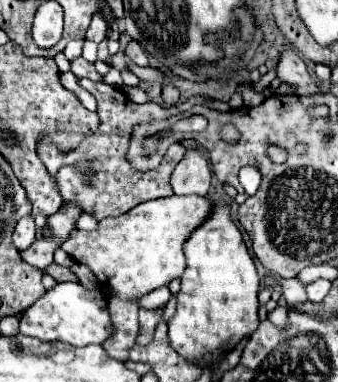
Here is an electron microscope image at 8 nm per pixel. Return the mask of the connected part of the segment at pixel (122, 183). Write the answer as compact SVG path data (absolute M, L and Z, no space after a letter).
M79 79L79 85L85 91L89 91L91 95L97 95L97 105L99 105L97 131L91 133L87 139L83 139L83 143L79 143L77 151L63 153L63 151L59 151L59 147L55 147L55 143L51 143L47 139L39 139L39 147L37 147L37 153L39 153L41 161L45 163L49 175L55 179L63 201L77 203L85 213L93 215L99 221L99 219L105 219L109 215L123 215L143 201L173 195L173 189L169 185L169 177L171 177L171 171L175 169L175 165L183 159L185 147L171 145L169 151L165 153L159 169L147 171L147 175L137 173L131 165L127 165L125 147L129 141L131 127L135 123L163 119L163 117L169 117L173 113L187 111L187 109L191 109L191 103L185 101L185 103L175 105L175 107L161 107L157 103L135 105L133 101L129 101L129 97L121 89L111 87L103 81L95 83L91 79Z

